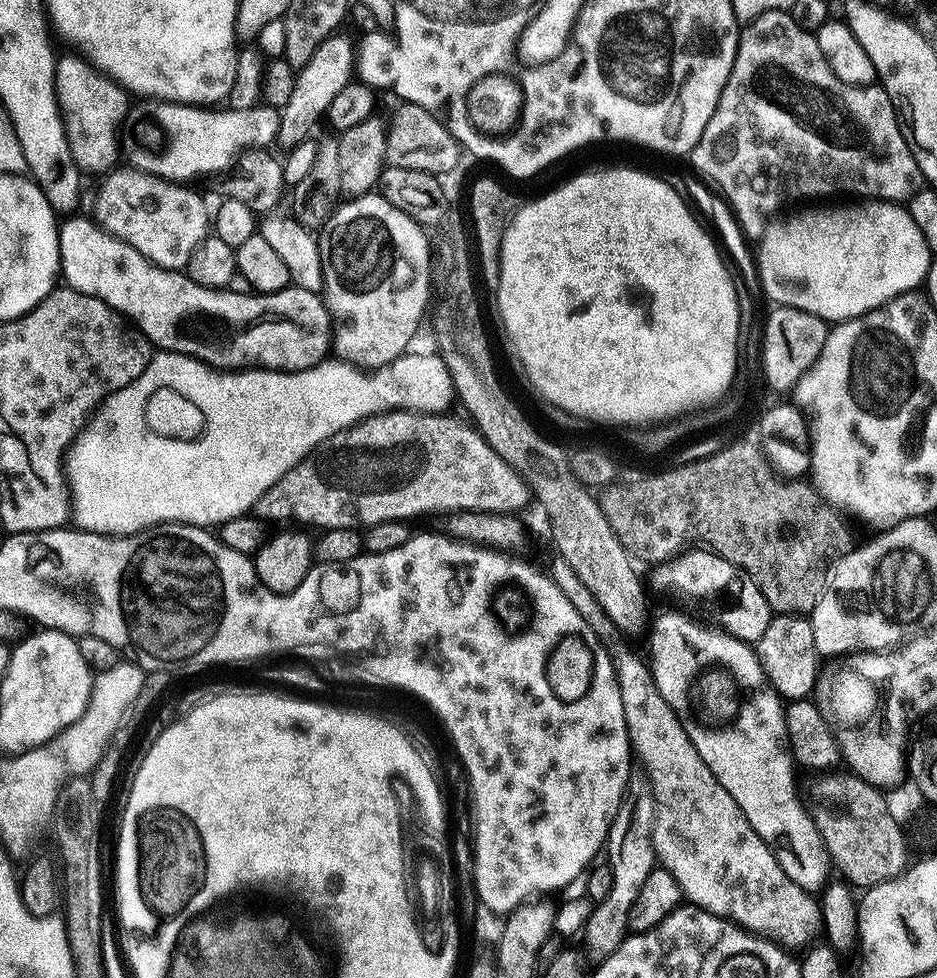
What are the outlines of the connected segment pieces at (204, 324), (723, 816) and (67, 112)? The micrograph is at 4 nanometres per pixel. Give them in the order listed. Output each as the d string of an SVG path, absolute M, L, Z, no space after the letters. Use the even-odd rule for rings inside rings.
M76 214L65 220L68 221L59 225L60 272L63 283L82 294L90 294L106 302L106 306L123 319L125 316L126 319L133 320L140 327L139 335L144 335L150 343L156 344L152 346L157 349L195 356L221 370L301 372L320 363L316 356L322 350L328 352L324 339L333 343L333 327L324 324L324 319L330 316L330 312L318 311L310 304L306 293L286 294L281 290L249 294L247 291L232 292L233 290L198 286L198 282L191 280L183 271L159 268L152 264L128 244L104 231L95 219L83 220L80 214Z
M649 667L645 668L637 674L637 672L630 672L630 680L623 680L621 676L617 678L618 686L621 690L622 710L625 714L625 722L628 727L628 736L631 740L631 751L640 758L643 771L647 775L647 780L651 785L652 800L655 804L655 819L653 821L653 846L656 848L656 854L659 863L667 868L677 882L680 884L680 889L685 897L688 896L693 905L698 908L705 908L707 912L713 912L716 916L725 917L737 924L745 930L752 932L759 932L762 934L769 934L771 937L778 939L783 945L789 949L795 950L800 942L805 938L808 932L808 924L810 922L810 915L816 914L818 904L809 893L805 892L803 888L799 888L793 880L782 870L782 866L776 861L776 855L772 853L771 847L762 839L760 835L753 830L746 822L746 814L742 814L742 810L738 806L738 802L734 802L734 798L730 798L730 794L718 782L718 778L714 778L714 774L710 774L710 766L706 766L706 762L702 762L702 758L698 754L698 750L694 750L694 746L690 742L690 738L686 734L686 730L682 730L682 726L676 721L676 716L666 706L664 699L656 685L652 682L652 672Z
M61 55L57 59L56 103L64 117L64 133L68 136L68 145L77 168L84 174L104 174L117 163L118 129L130 107L130 96L91 59L80 56Z

